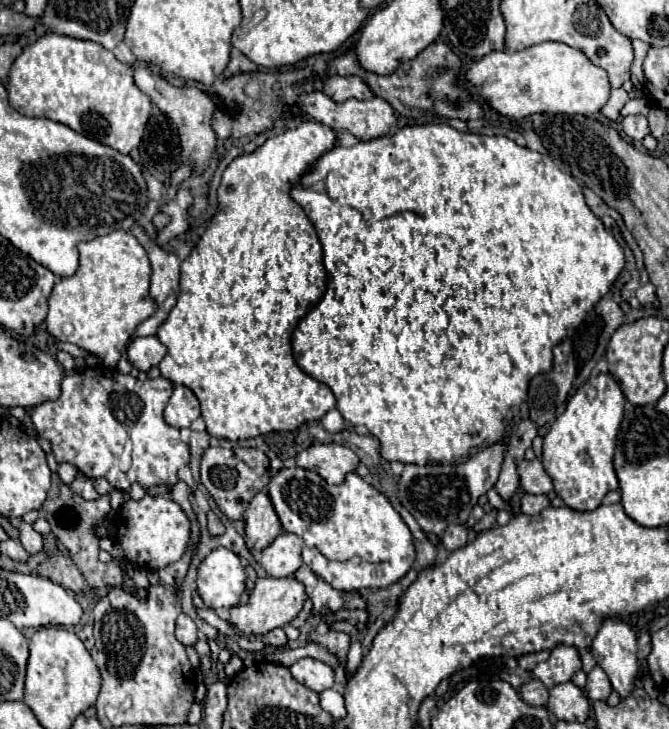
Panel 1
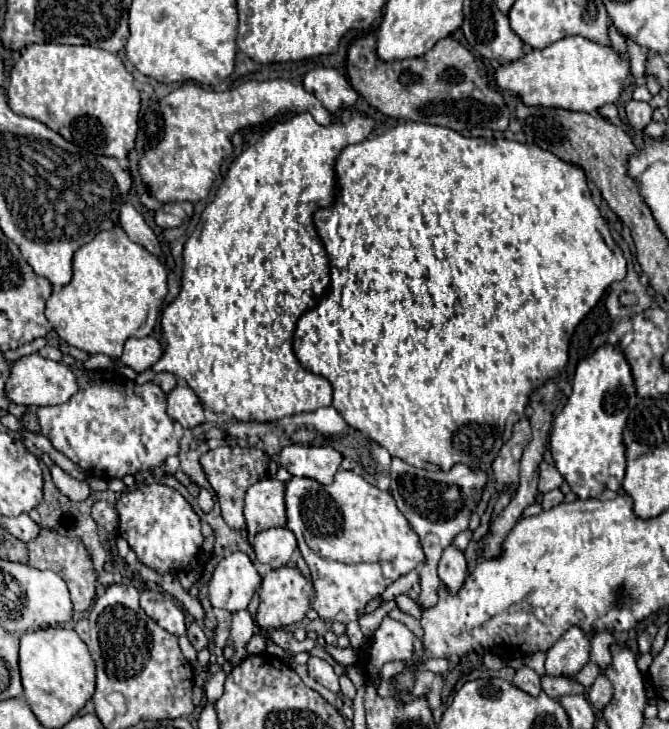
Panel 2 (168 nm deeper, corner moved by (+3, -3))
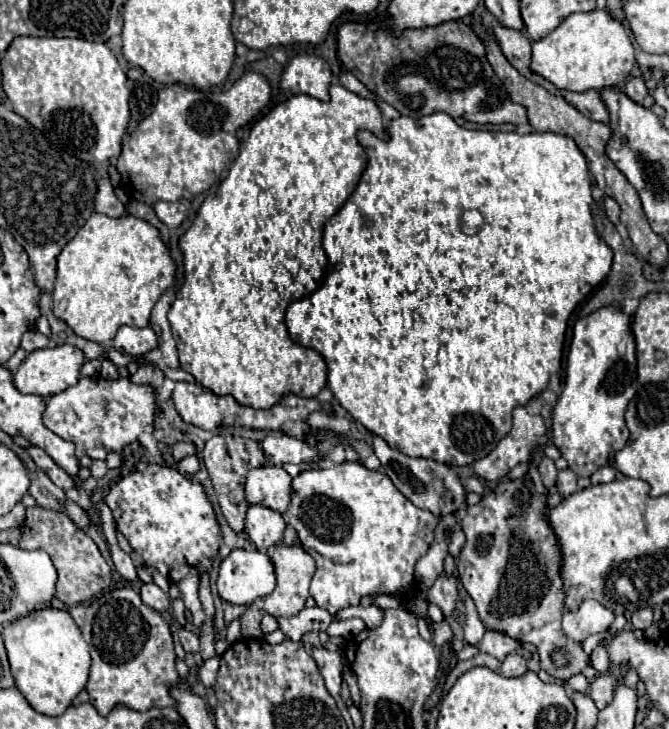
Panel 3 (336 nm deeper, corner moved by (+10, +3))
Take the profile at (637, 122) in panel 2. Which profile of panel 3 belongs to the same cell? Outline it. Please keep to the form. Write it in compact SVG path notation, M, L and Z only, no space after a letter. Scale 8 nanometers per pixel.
M631 78L631 80L627 80L623 92L625 92L633 102L637 102L637 104L641 104L643 98L647 96L647 88L645 88L645 82L643 82L641 78Z

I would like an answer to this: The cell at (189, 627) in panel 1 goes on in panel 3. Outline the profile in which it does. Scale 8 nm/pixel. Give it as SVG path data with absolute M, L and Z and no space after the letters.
M149 582L141 586L141 600L145 606L149 606L155 612L167 612L171 608L171 600L167 592L163 592L157 584Z

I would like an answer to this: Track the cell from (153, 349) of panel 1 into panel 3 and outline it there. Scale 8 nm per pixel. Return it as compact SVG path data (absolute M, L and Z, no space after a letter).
M121 326L117 336L113 338L113 348L127 356L145 356L153 348L157 348L157 334L153 328L133 328Z

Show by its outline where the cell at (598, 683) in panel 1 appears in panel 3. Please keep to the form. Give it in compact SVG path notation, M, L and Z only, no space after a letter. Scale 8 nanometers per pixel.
M599 674L589 684L589 696L599 710L613 700L613 690L615 690L615 680L611 674Z

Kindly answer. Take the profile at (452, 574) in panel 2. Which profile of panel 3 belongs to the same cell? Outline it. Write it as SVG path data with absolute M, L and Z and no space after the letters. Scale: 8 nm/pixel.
M441 574L429 588L429 602L437 604L443 610L445 618L449 618L455 610L455 600L457 600L457 578Z

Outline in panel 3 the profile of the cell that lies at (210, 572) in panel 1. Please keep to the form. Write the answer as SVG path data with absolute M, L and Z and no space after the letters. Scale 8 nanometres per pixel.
M231 550L221 562L217 592L225 602L247 606L275 588L275 570L265 552Z

